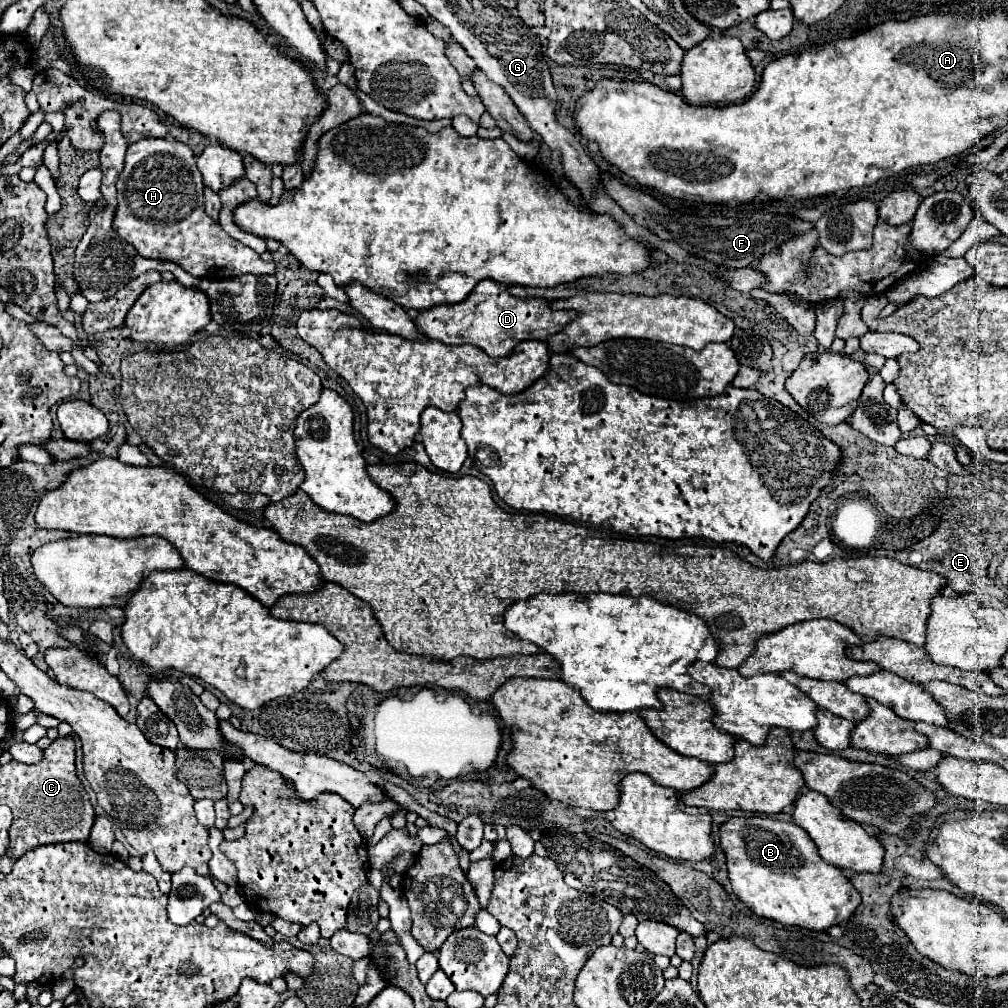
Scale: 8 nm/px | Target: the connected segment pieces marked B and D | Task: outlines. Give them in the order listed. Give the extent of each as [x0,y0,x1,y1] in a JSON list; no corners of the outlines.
[[720,817,860,931],[414,279,576,357]]

